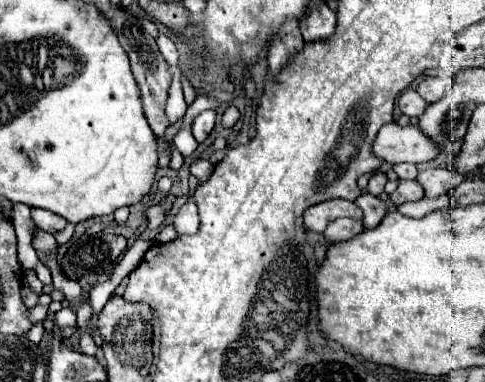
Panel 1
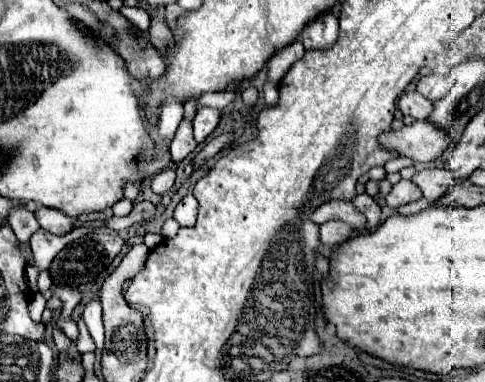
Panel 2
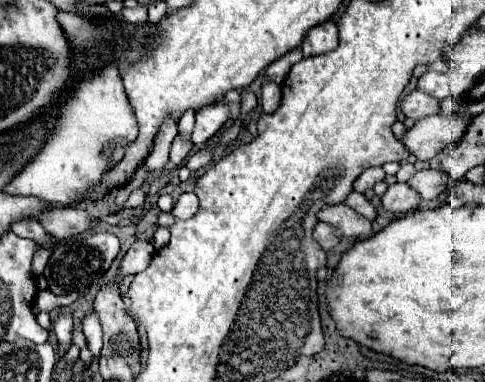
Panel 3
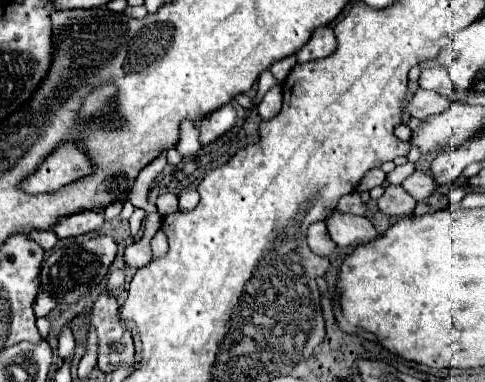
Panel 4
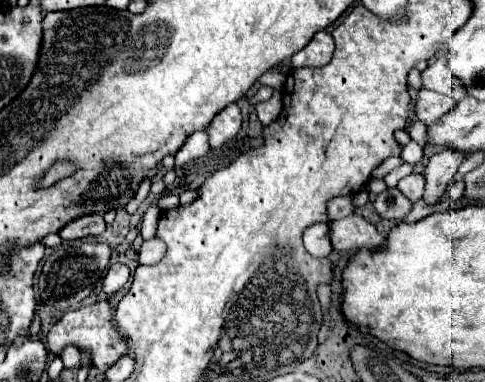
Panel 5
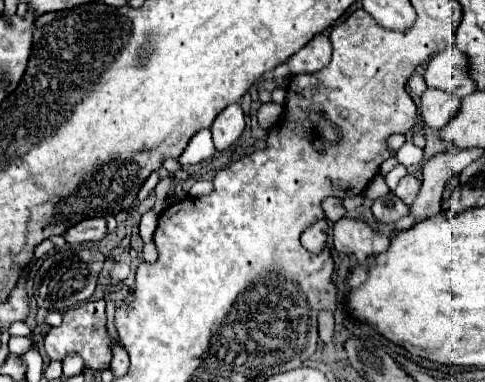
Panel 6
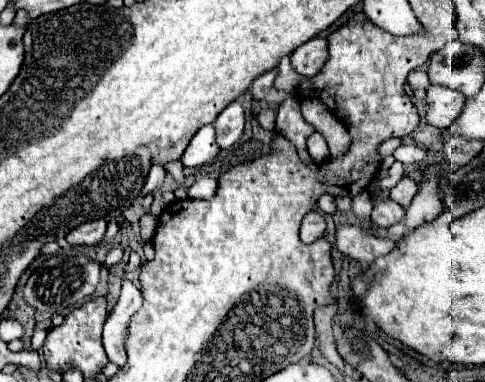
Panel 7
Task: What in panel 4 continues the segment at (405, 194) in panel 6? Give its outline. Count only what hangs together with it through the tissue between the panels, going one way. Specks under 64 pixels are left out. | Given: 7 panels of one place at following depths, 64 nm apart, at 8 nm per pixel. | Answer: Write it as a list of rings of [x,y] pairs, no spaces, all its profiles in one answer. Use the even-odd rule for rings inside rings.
[[[416,170],[412,176],[408,176],[402,186],[416,198],[416,200],[426,200],[428,196],[434,194],[436,190],[436,184],[434,184],[434,178],[430,172],[422,172],[422,170]]]

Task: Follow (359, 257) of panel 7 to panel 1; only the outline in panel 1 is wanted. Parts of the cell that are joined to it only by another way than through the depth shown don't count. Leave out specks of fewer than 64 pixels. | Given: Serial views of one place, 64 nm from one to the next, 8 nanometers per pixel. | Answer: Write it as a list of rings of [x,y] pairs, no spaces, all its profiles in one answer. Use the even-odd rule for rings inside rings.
[[[326,200],[320,204],[314,204],[304,212],[304,226],[312,232],[324,232],[324,228],[336,220],[336,218],[354,218],[362,220],[360,208],[350,200]]]

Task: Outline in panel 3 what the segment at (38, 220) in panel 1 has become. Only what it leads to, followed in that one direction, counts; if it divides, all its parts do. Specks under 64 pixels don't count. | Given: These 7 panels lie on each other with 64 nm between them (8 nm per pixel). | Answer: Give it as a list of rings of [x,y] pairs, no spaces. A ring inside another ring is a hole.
[[[52,208],[38,218],[48,234],[54,238],[68,238],[92,228],[92,218],[82,208]]]

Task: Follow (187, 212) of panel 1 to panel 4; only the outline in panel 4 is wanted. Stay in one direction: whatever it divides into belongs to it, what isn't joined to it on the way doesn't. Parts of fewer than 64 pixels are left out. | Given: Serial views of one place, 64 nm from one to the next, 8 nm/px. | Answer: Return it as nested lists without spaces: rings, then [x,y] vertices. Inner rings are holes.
[[[190,190],[190,192],[182,192],[178,196],[178,212],[190,212],[194,210],[198,204],[198,192]]]

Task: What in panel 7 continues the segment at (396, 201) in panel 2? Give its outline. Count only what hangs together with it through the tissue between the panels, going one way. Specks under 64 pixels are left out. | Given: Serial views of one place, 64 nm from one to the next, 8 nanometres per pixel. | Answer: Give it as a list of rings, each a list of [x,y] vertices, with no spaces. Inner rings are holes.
[[[384,198],[374,206],[372,222],[382,226],[382,228],[388,228],[388,226],[400,222],[404,218],[404,214],[406,214],[406,210],[398,202],[394,202],[390,198]]]

